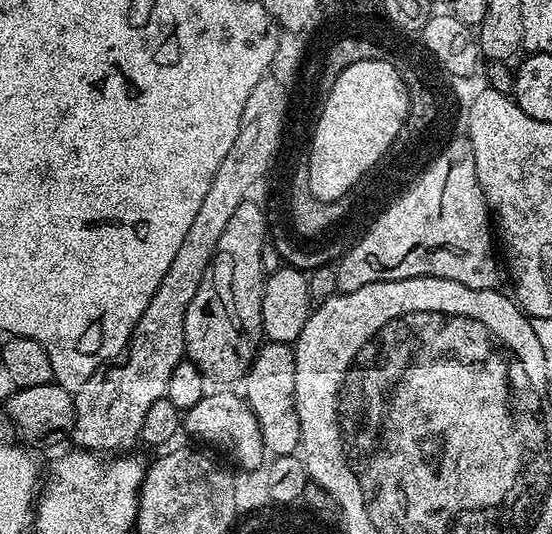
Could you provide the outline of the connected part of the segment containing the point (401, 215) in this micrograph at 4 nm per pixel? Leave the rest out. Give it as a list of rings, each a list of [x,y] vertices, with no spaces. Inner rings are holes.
[[[445,154],[398,207],[387,211],[380,221],[378,233],[358,238],[346,250],[343,261],[340,262],[342,269],[338,275],[338,292],[360,290],[360,286],[368,286],[381,280],[411,280],[417,276],[435,276],[441,280],[460,282],[460,286],[468,286],[472,290],[497,289],[498,260],[494,257],[496,240],[492,235],[492,213],[486,207],[486,199],[476,178],[476,158],[473,154],[468,154],[468,166],[464,172],[462,170],[464,166],[454,166],[454,154]]]

